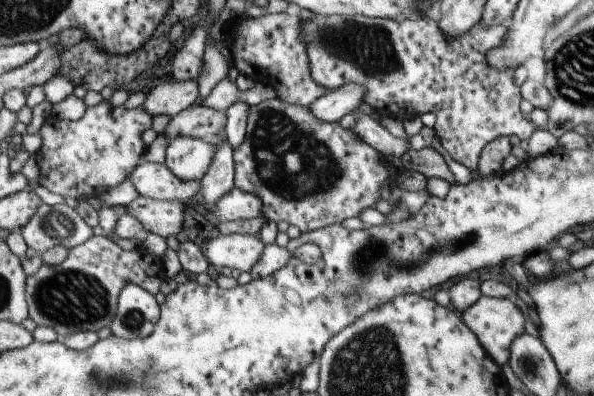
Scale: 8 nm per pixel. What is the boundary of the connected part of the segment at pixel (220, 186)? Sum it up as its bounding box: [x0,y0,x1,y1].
[199,131,234,206]

